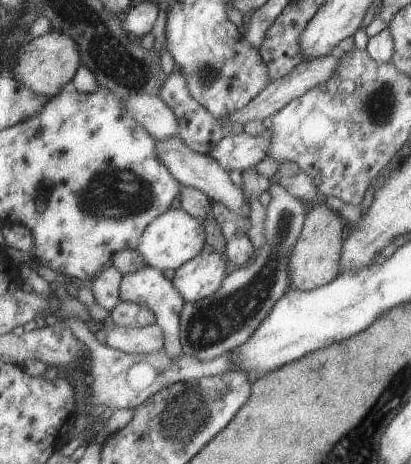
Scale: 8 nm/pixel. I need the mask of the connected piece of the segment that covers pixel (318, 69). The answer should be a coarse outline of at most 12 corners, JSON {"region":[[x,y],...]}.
{"region":[[339,51],[308,59],[269,83],[223,123],[244,125],[276,114],[321,85],[338,67]]}

